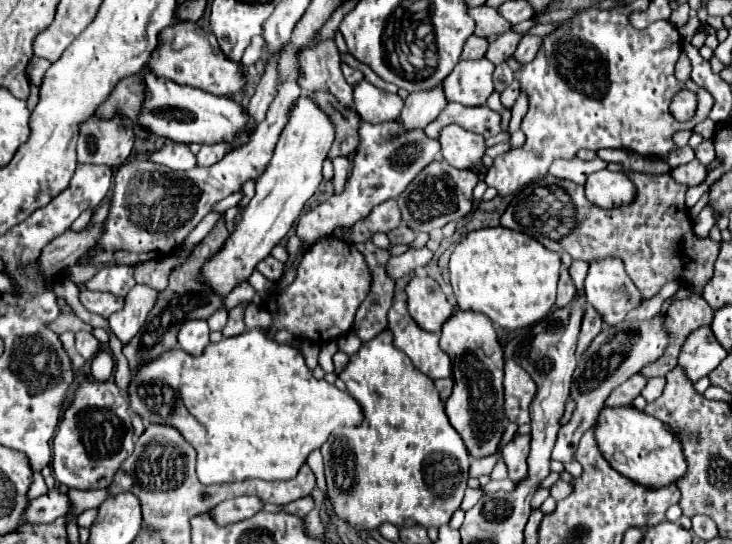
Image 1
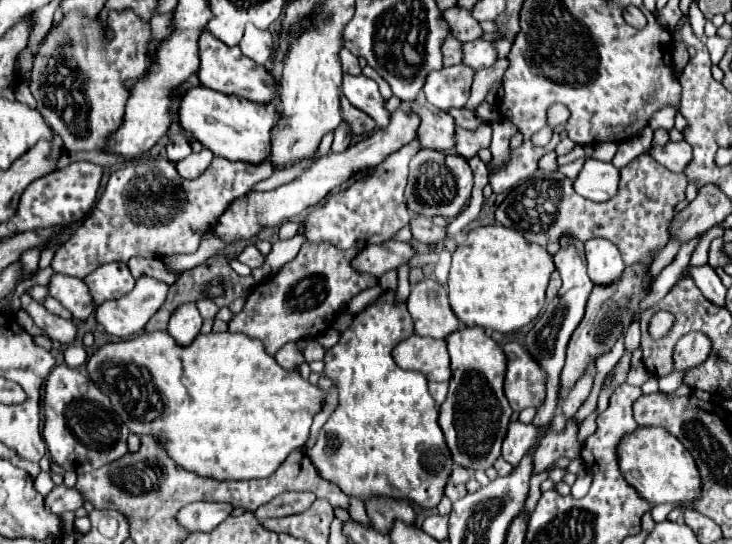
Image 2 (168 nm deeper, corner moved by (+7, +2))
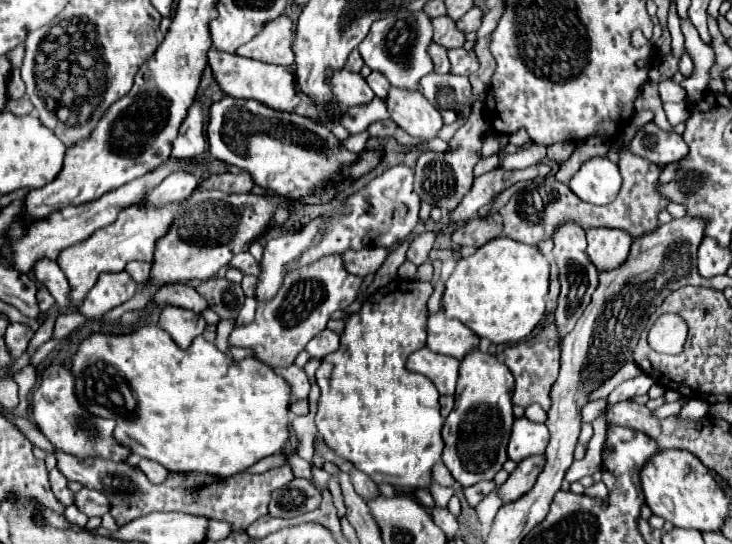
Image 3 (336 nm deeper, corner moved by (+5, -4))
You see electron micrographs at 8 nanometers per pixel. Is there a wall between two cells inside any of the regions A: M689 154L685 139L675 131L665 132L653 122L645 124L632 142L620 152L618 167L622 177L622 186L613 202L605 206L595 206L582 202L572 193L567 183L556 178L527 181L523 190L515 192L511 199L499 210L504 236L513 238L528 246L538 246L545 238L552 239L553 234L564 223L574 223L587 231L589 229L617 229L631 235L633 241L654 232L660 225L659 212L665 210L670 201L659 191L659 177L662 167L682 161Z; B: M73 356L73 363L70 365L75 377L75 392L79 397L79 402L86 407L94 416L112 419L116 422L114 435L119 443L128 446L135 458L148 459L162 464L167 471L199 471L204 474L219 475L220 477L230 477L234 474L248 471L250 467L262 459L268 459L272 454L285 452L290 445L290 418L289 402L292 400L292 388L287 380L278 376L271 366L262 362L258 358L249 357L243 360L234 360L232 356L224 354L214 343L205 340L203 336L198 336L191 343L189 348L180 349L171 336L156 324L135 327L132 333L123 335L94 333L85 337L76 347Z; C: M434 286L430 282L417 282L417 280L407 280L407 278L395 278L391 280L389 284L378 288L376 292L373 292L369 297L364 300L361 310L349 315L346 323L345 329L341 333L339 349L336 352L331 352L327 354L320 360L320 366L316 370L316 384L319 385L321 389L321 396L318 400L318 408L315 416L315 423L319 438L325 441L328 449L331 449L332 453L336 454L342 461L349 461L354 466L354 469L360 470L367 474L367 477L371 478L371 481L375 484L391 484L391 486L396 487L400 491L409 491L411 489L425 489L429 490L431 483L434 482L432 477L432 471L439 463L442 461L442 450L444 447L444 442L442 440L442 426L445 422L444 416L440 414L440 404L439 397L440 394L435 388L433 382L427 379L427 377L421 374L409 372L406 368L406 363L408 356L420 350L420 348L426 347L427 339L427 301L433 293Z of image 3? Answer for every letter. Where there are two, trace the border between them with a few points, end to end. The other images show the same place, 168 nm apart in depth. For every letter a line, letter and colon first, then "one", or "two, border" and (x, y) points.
A: two, border (626, 148), (640, 157), (662, 166)
B: one
C: one

